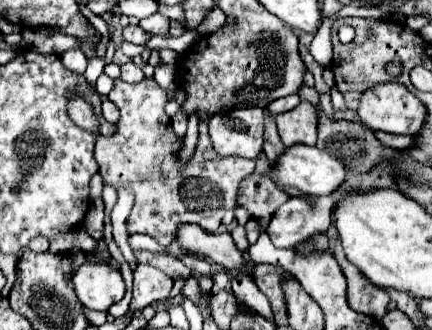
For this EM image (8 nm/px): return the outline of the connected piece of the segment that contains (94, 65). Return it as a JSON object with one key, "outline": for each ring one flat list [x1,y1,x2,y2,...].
{"outline":[[94,47,94,51,92,51,94,55,92,55,92,59,88,59,88,67,86,67,86,73,84,73,84,77,86,77,92,85,96,83,98,75,100,75,102,69,104,69,104,59,96,55,96,49,98,49,98,47]]}

